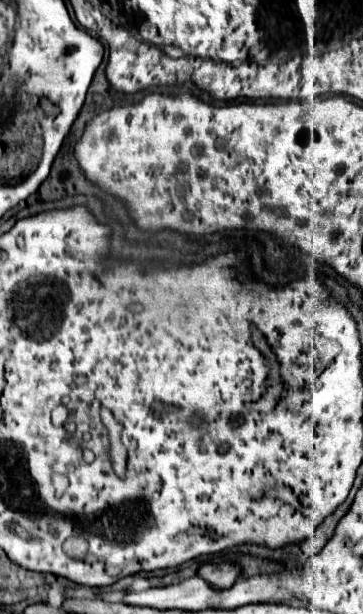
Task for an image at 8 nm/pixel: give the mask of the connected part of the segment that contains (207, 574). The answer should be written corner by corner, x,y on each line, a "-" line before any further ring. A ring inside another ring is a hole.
231,563
201,565
199,571
197,571
197,575
219,591
219,589
227,589
239,577
239,569
235,565
231,565

